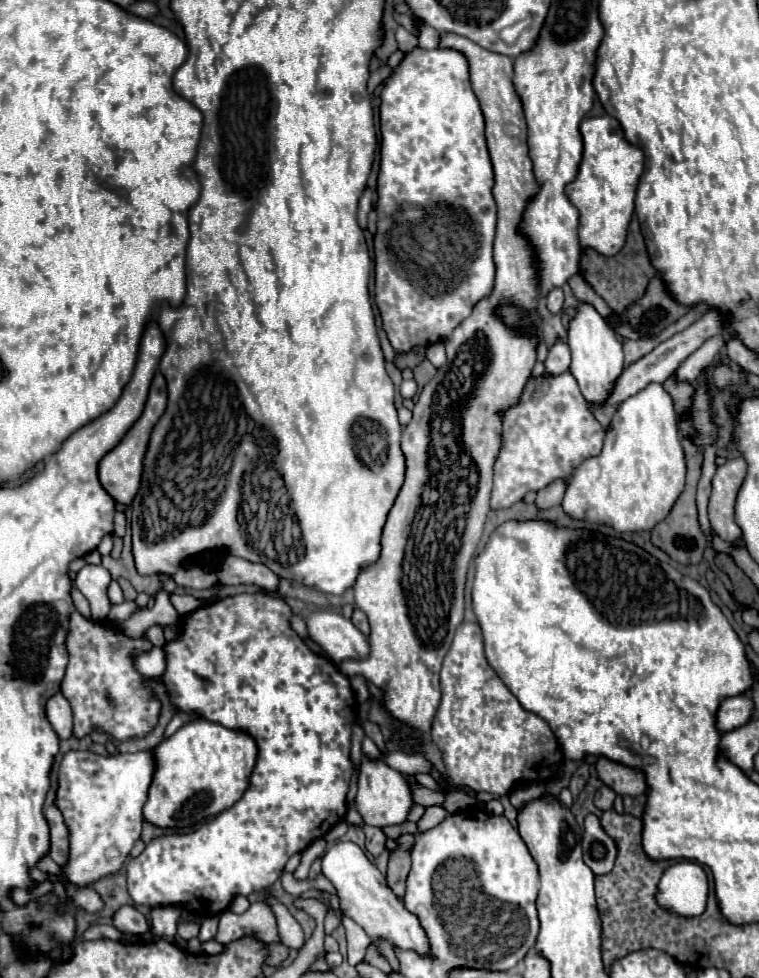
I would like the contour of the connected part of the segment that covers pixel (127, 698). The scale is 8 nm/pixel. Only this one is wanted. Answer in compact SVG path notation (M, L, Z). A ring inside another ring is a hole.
M79 612L71 614L67 636L69 666L61 682L61 694L73 708L75 738L85 738L97 728L119 742L127 742L131 738L143 738L155 728L161 702L153 696L149 680L133 666L135 656L151 648L153 644L149 640L129 638L113 628L109 620L89 620Z

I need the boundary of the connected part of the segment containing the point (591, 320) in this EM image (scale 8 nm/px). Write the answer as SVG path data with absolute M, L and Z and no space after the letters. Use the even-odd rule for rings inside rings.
M579 302L577 314L569 322L567 344L571 348L569 372L575 376L585 400L601 400L609 392L609 384L617 380L623 370L623 348L613 328L601 318L601 314L587 302Z

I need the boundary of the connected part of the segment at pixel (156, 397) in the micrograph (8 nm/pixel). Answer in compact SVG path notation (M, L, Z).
M161 372L155 374L153 382L151 382L151 390L149 390L149 398L145 404L145 410L141 414L141 418L131 426L131 430L125 434L125 438L115 446L115 450L111 450L99 464L99 480L103 484L103 488L115 498L115 502L119 504L131 504L131 500L137 496L139 486L141 486L141 474L143 474L143 458L147 452L147 444L149 444L149 436L153 426L157 424L157 420L161 418L161 414L165 412L165 404L167 404L167 386L165 386L165 378Z

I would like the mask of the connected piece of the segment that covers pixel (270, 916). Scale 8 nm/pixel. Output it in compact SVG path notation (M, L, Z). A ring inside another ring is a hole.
M255 902L245 914L233 914L231 910L225 910L221 914L217 942L229 944L239 938L253 936L261 942L279 942L277 934L277 920L267 902Z

